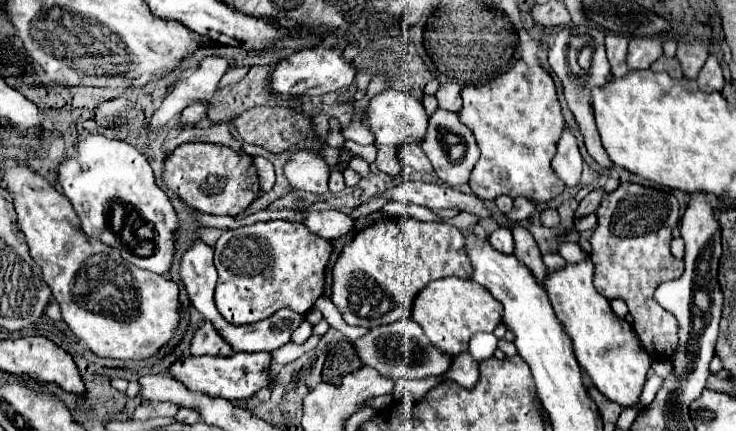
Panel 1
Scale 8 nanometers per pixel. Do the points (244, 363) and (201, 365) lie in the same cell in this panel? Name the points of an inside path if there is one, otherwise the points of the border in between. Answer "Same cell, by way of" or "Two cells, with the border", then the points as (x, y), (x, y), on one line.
Same cell, by way of (222, 365)

